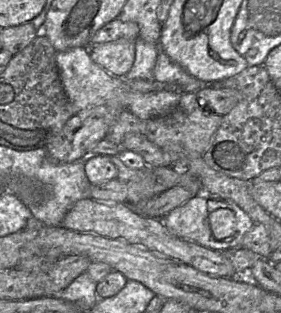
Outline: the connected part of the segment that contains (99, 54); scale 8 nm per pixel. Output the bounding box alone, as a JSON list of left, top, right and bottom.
[90,39,135,77]

